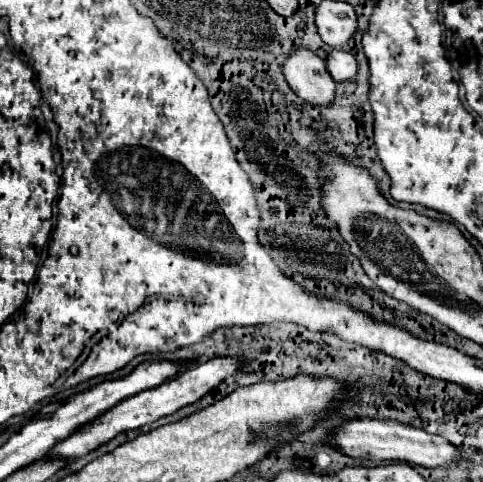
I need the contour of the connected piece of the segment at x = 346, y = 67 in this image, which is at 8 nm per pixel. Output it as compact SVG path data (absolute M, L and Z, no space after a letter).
M332 50L328 60L328 72L336 82L344 82L344 80L352 80L358 72L358 64L356 58L344 50Z

